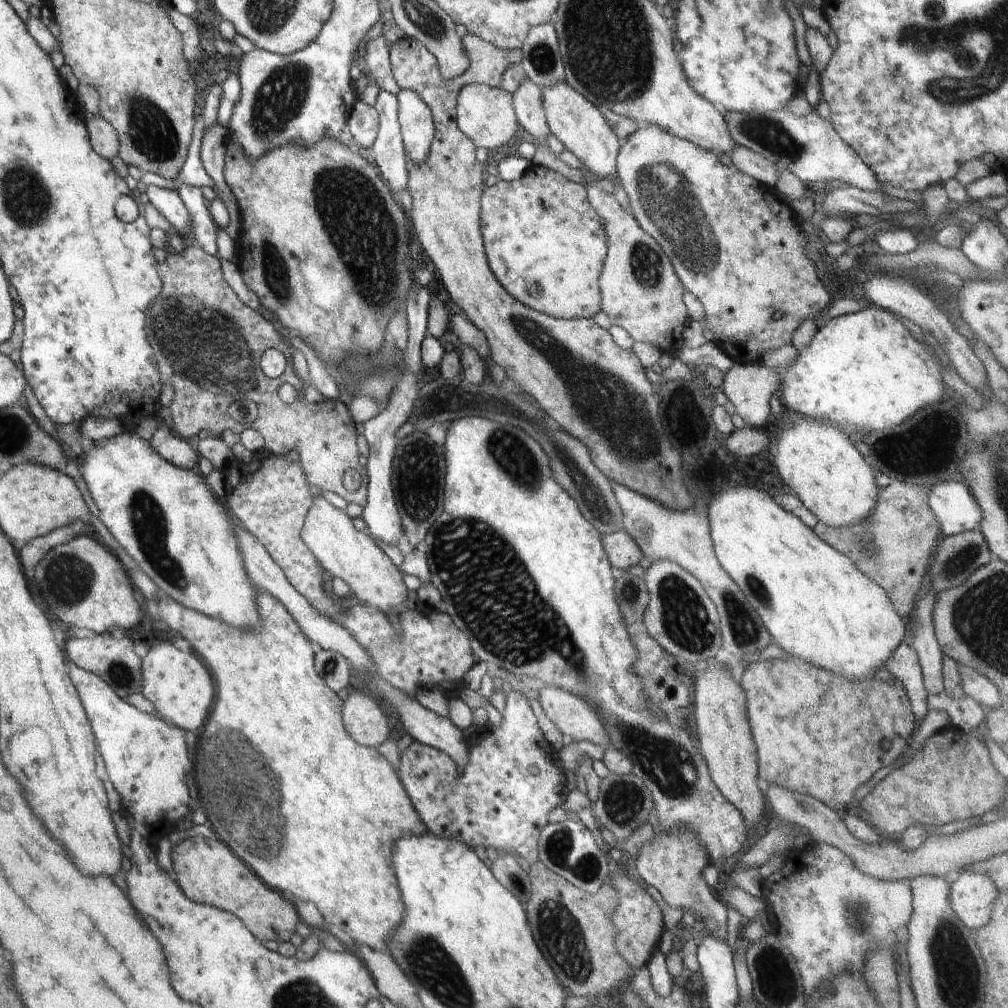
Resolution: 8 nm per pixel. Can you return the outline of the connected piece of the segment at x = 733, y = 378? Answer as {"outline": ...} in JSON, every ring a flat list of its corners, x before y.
{"outline":[[734,362,733,366,724,374,723,392,736,409,736,414,742,418,746,427,760,429,766,426,770,420,769,400,770,397,780,388,780,377,775,368,762,366,758,363,738,363]]}

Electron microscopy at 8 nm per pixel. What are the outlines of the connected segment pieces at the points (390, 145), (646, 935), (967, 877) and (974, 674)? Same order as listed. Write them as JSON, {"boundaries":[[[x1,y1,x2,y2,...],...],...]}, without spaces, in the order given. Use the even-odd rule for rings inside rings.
{"boundaries":[[[380,91,373,107,376,109,376,112,378,112,379,117,378,136,373,146,362,152,362,155,377,166,382,178,397,198,399,192,407,186,408,171,407,154,405,146,403,145,401,126,398,120,399,104,396,95,388,91]],[[619,870,611,871,606,883,610,883,620,896,620,906,612,918,616,924,616,930,618,930,618,936,616,936,618,950,632,964,632,968,640,968,647,964,650,953,654,949,658,949,662,928,664,928,662,911,646,890,626,875,622,875]],[[964,869,953,877,949,897,957,917,974,930,988,924,998,894,996,882,987,873]],[[958,663,957,672,960,674,966,697,973,698,980,706,988,706,991,709,1001,703,1001,696,996,685,978,674,977,670]]]}

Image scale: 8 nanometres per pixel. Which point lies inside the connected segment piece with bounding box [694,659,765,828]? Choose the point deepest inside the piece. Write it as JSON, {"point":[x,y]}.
{"point":[725,743]}

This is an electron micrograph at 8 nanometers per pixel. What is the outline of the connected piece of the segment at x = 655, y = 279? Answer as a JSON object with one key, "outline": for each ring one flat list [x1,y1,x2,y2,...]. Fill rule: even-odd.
{"outline":[[590,186,586,190,588,200,592,208,600,214,608,234,608,256,604,262,604,270,600,274,602,312,608,316,612,325,622,326,635,341,657,346,662,354,674,354,678,350,678,345,683,342,682,330,688,325,688,315,682,300,684,288,678,276,674,274,668,256,662,252,662,247,652,238,652,235,645,233,638,221,622,209,615,195,610,196,596,186]]}

